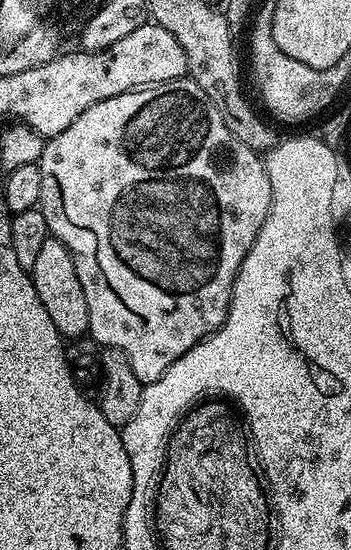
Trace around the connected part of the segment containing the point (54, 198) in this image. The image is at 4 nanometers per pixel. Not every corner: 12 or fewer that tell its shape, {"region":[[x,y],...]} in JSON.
{"region":[[198,83],[45,140],[97,346],[157,381],[272,202]]}

